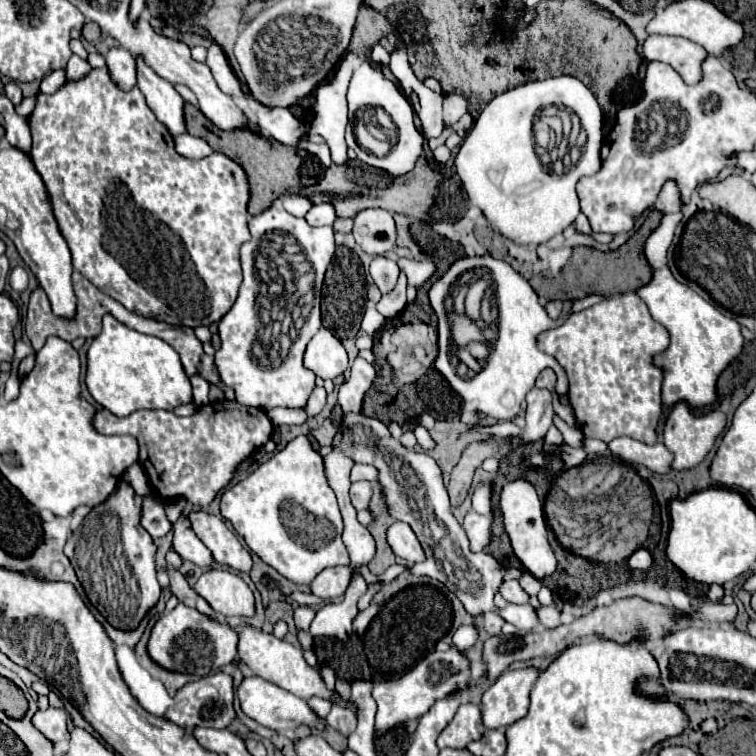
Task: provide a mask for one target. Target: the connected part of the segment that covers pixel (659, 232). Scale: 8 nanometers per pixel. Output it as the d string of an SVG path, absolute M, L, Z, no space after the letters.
M667 180L659 192L659 202L663 204L663 218L659 226L645 240L643 252L651 266L651 280L637 290L637 296L647 304L651 316L663 324L671 334L669 348L659 356L659 364L665 366L663 380L663 404L673 406L685 400L689 406L707 406L715 402L715 382L717 376L727 368L727 364L739 356L743 348L743 336L737 320L727 318L715 306L705 302L689 286L677 282L667 264L667 250L673 240L673 232L683 218L681 194L675 180Z

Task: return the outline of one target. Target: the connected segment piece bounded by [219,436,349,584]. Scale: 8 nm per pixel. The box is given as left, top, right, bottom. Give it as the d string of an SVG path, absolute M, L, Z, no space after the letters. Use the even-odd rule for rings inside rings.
M307 436L293 438L271 460L253 470L251 476L227 486L221 494L219 506L223 518L233 524L235 532L243 536L247 546L287 580L309 584L319 570L349 564L347 550L341 542L341 512L325 478L323 458ZM309 514L317 520L329 520L333 536L315 538L315 522L309 522Z

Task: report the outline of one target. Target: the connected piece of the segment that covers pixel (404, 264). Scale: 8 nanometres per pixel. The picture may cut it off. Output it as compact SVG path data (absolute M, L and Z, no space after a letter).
M401 258L397 264L407 274L409 286L415 286L415 288L425 284L431 278L431 274L435 272L435 264L431 260L407 260L407 258Z

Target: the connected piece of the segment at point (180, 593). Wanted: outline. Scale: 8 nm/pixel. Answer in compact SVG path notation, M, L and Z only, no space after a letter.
M171 568L171 570L169 570L169 578L171 578L171 592L179 598L179 602L183 602L183 604L187 604L187 606L191 606L191 608L197 608L201 614L209 616L211 620L217 620L217 618L219 618L219 616L213 612L213 608L187 584L185 576L179 574L179 570Z

